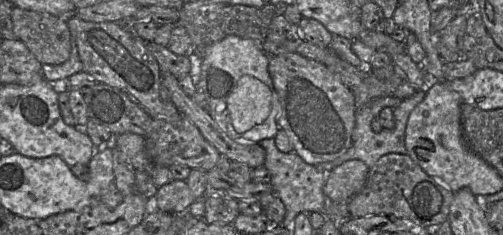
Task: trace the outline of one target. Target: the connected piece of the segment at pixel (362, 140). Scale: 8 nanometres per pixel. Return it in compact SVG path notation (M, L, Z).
M418 90L412 97L404 99L400 104L393 108L393 115L395 119L395 127L393 129L383 128L380 132L374 132L372 130L373 114L371 109L371 103L360 105L355 113L355 125L352 134L352 144L344 155L331 162L325 162L318 165L325 173L329 173L337 166L350 161L361 160L368 168L371 168L382 156L386 154L407 154L405 147L405 129L410 113L413 109L423 100L425 91Z

